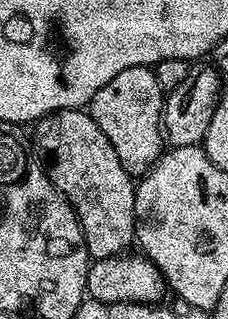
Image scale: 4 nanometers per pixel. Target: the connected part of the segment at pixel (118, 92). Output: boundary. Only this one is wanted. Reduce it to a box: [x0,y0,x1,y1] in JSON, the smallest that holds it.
[90,66,166,180]

